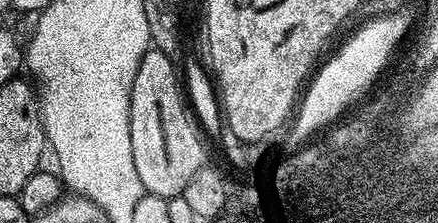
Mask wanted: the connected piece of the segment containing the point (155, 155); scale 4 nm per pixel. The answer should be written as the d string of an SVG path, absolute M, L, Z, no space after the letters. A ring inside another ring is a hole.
M150 49L139 61L131 89L131 153L146 192L164 199L180 196L195 173L206 166L202 128L187 106L179 67L164 51Z

